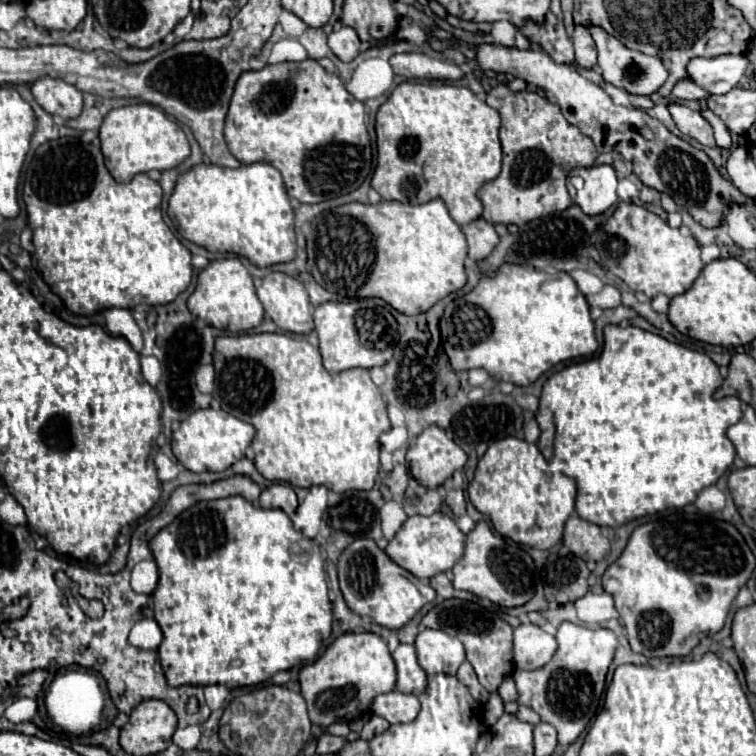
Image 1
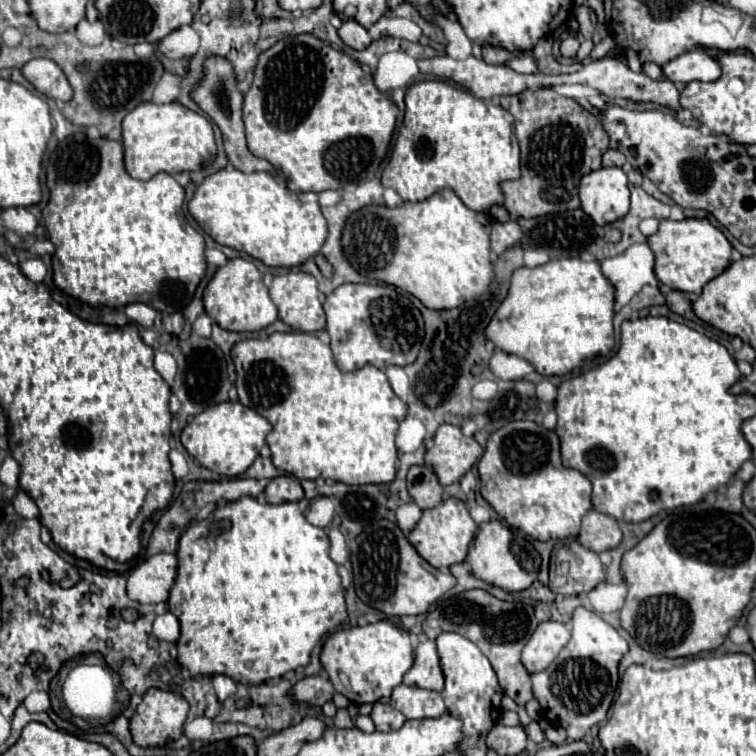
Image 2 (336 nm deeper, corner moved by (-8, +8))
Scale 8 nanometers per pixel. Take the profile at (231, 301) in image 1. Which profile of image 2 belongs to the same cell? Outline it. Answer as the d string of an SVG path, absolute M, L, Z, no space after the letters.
M232 258L216 270L204 290L204 308L220 328L234 332L262 330L278 318L278 310L268 296L268 288L262 282L260 270L246 258Z

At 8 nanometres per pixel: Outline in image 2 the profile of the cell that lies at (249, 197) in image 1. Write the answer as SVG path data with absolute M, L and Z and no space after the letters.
M222 168L202 180L198 184L192 200L188 202L190 216L200 224L200 228L212 236L218 244L230 246L238 252L244 252L266 266L280 266L280 268L292 268L314 254L320 252L324 240L326 240L326 220L318 206L318 194L314 192L292 192L288 190L284 178L272 174L272 172L252 172L244 174L236 168Z

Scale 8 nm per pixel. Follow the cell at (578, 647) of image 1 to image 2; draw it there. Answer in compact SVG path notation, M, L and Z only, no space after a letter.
M576 608L570 622L570 642L546 670L534 672L530 678L544 720L552 726L562 726L568 738L582 740L586 732L594 724L600 724L608 714L618 684L618 662L628 652L628 642L608 622L586 608Z

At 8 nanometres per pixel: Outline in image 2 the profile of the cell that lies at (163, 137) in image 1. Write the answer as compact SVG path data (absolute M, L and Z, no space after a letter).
M176 102L138 104L122 120L122 144L126 172L138 180L150 180L158 172L192 172L216 156L216 142L210 122L202 114L192 112Z

